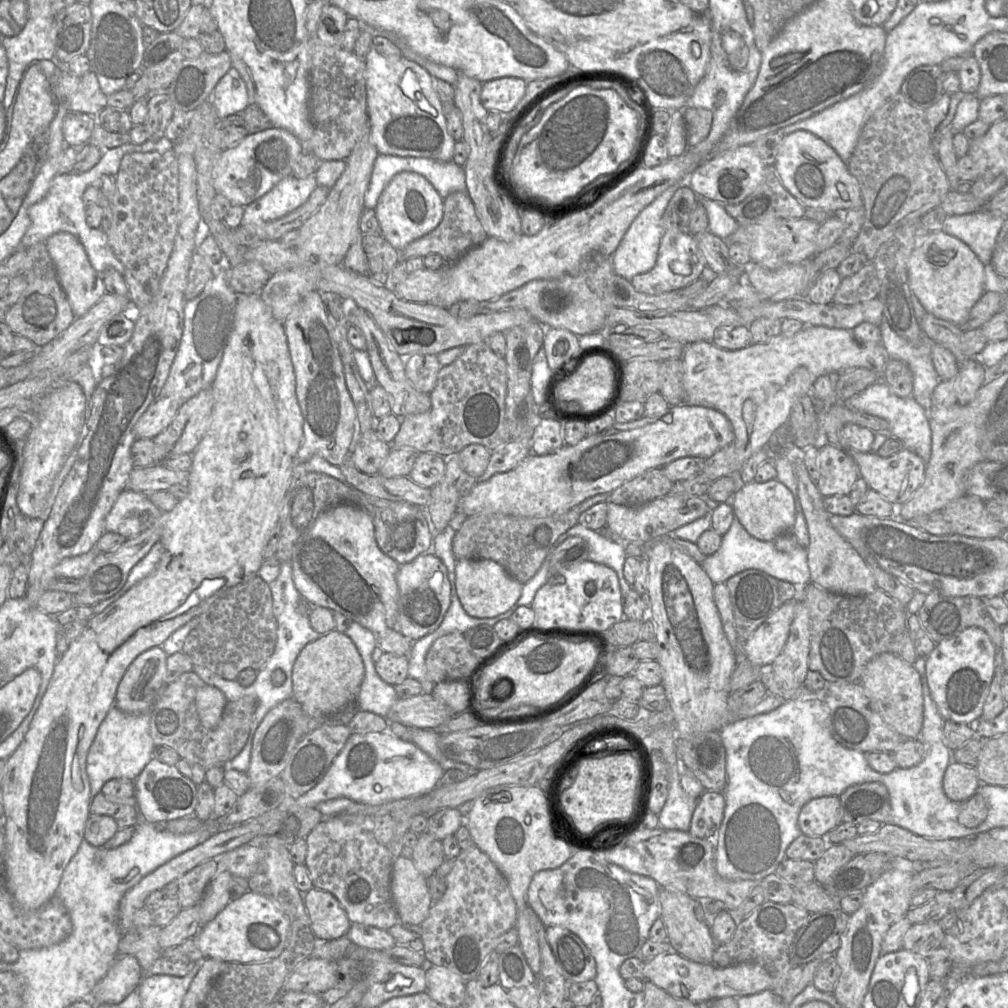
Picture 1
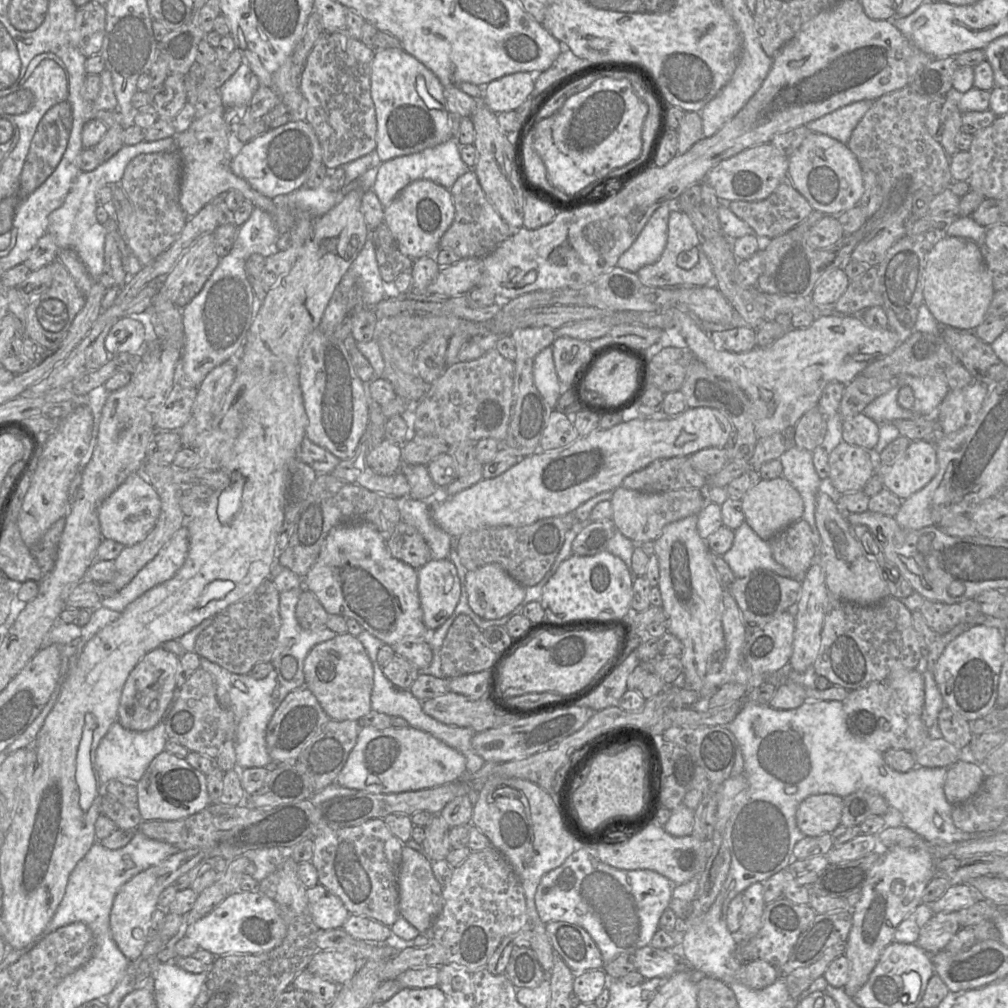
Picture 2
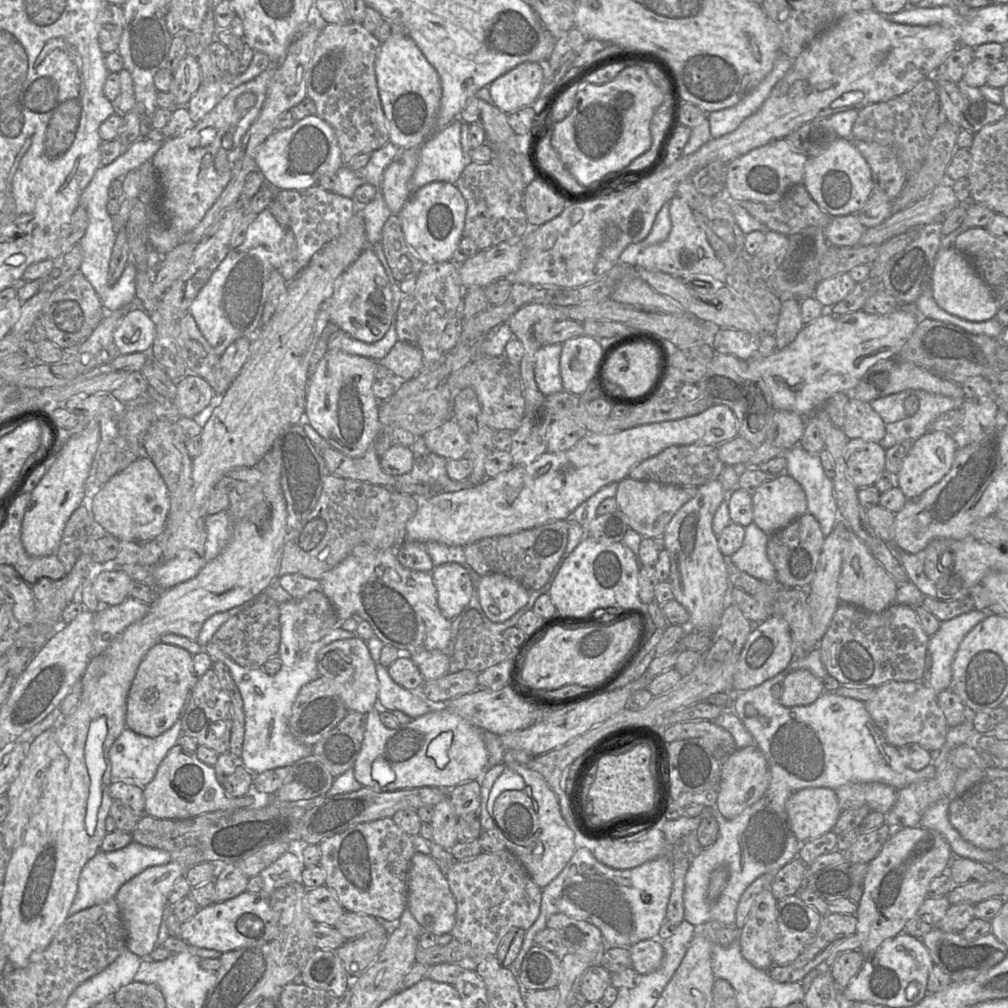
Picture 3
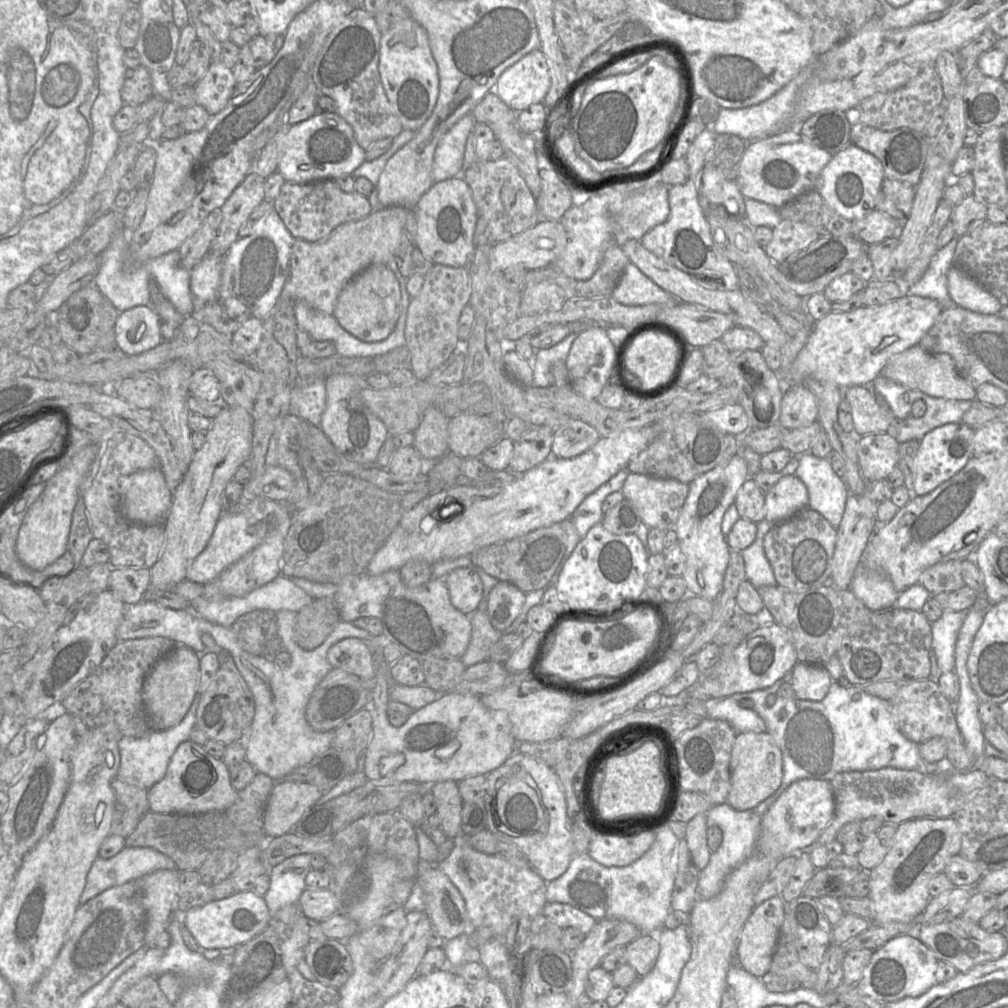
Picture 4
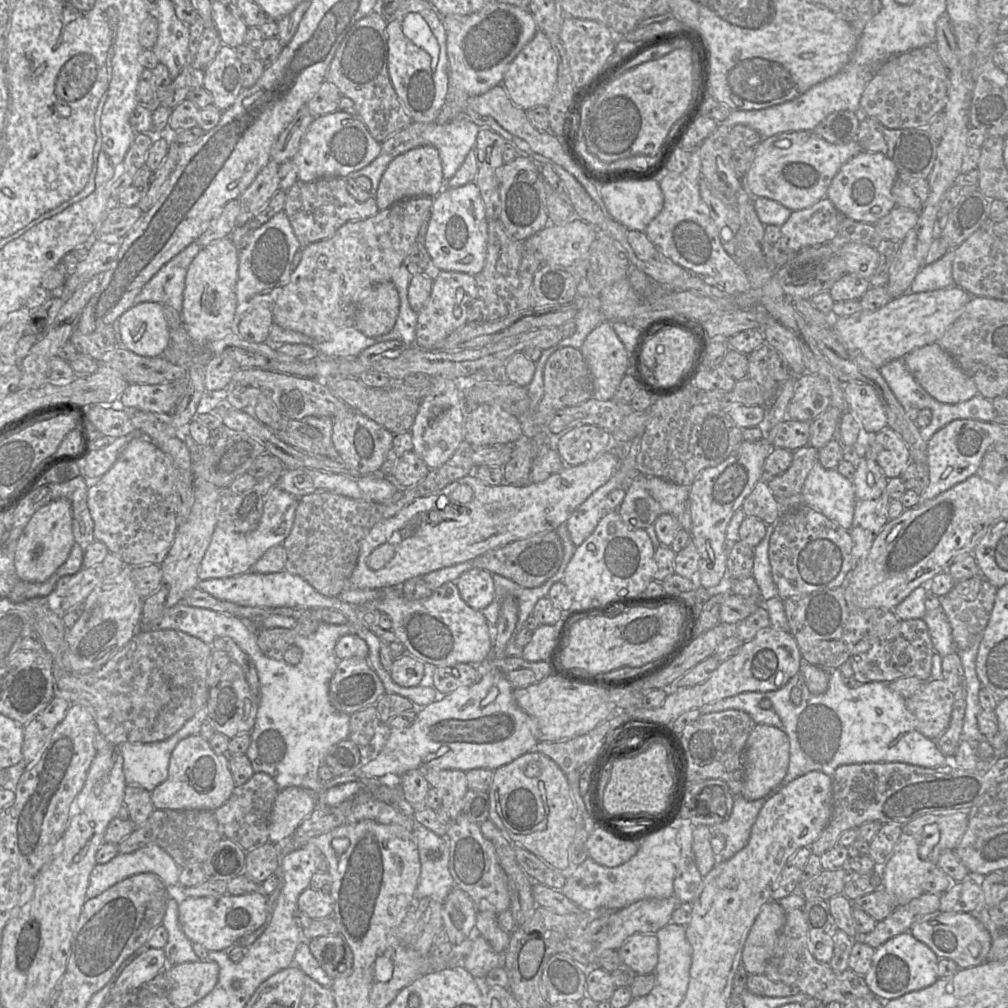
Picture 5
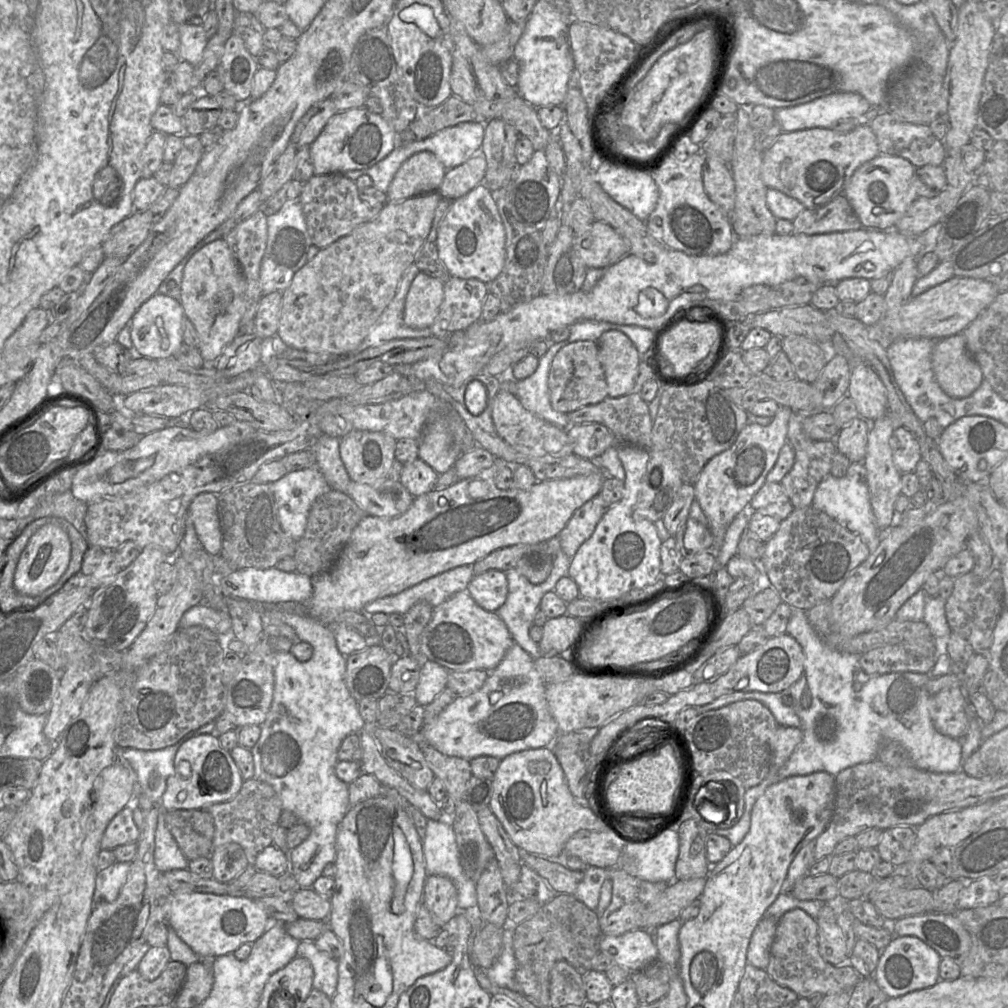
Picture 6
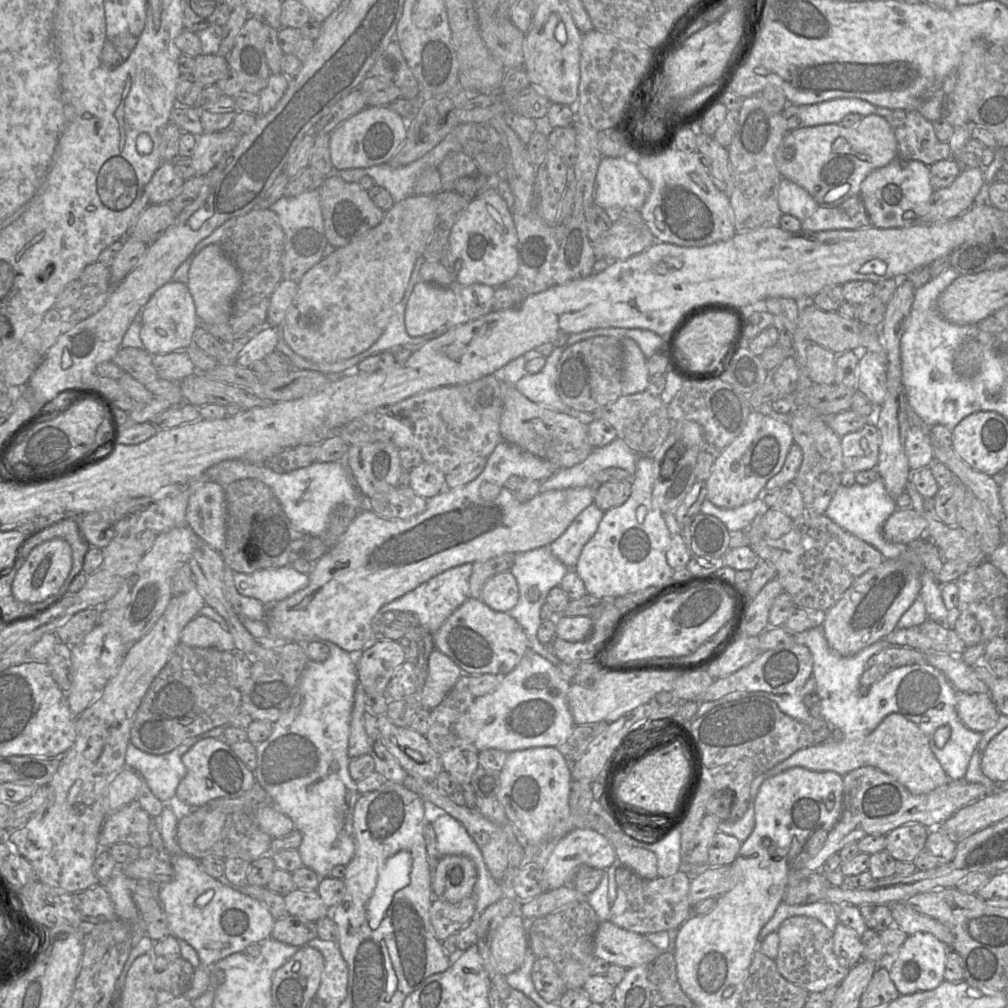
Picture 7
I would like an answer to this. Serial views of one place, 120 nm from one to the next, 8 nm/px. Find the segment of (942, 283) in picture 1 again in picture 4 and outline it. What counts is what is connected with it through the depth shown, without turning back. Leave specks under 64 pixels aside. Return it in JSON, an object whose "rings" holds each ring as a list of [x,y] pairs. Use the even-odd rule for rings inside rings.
{"rings":[[[956,265],[947,273],[947,287],[955,305],[980,314],[998,314],[1003,306],[972,276]]]}

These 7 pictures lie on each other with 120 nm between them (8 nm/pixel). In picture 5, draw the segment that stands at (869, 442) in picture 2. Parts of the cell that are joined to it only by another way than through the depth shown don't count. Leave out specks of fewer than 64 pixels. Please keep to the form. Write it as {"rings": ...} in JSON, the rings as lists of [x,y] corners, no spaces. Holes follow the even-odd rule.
{"rings":[[[864,382],[844,384],[844,395],[849,410],[868,433],[877,433],[887,427],[882,403],[875,389]]]}

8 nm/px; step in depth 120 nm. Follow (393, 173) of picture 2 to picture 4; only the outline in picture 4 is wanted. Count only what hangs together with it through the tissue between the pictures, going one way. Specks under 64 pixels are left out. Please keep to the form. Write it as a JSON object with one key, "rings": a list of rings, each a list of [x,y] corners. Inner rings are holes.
{"rings":[[[467,114],[459,119],[439,140],[433,159],[434,183],[460,176],[463,173],[464,153],[475,119]]]}

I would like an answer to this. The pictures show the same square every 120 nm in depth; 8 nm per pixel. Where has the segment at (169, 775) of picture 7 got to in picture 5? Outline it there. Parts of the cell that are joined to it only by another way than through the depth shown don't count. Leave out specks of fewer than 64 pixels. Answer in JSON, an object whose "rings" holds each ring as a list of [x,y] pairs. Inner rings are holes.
{"rings":[[[206,706],[201,707],[177,732],[169,738],[151,743],[129,743],[119,745],[123,757],[123,772],[127,785],[143,788],[151,792],[168,777],[169,762],[175,746],[184,738],[197,735],[207,718]]]}

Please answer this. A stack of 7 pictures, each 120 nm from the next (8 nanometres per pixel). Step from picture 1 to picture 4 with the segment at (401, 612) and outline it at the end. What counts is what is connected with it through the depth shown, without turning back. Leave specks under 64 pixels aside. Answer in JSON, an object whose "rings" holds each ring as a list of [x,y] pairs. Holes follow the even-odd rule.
{"rings":[[[457,568],[445,576],[444,581],[456,609],[466,615],[477,610],[483,597],[483,583],[474,568]]]}

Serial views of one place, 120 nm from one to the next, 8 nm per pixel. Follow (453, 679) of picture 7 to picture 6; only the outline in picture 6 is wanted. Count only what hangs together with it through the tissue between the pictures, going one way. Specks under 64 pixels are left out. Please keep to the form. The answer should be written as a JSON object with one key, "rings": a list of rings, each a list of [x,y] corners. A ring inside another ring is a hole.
{"rings":[[[430,660],[425,661],[421,667],[420,680],[411,693],[417,703],[423,707],[430,704],[447,687],[449,673],[440,664]]]}

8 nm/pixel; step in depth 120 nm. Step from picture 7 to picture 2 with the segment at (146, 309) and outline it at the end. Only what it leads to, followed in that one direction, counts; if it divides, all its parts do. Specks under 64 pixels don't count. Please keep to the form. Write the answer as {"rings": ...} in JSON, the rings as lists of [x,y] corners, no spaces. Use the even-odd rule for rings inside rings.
{"rings":[[[125,316],[118,319],[110,329],[105,347],[112,354],[141,352],[148,342],[148,335],[141,322]]]}

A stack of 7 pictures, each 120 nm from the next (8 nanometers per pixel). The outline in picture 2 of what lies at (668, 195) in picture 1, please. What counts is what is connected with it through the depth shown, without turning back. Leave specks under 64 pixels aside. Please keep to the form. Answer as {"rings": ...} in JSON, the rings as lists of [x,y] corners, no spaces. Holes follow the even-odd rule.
{"rings":[[[675,200],[658,207],[633,244],[619,257],[617,266],[636,273],[645,265],[655,263],[663,253],[668,237],[668,219]]]}

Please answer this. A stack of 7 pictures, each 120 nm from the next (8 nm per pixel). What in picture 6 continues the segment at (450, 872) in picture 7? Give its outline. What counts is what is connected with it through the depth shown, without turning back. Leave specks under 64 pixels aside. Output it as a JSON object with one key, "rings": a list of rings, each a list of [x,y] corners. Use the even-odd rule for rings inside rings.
{"rings":[[[429,875],[424,885],[423,904],[434,923],[443,928],[459,912],[456,886],[445,876]]]}

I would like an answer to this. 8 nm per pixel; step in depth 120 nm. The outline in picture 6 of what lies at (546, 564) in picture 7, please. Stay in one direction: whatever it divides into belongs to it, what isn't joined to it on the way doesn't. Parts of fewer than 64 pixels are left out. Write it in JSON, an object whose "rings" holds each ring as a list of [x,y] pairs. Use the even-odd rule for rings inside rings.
{"rings":[[[559,537],[551,538],[546,542],[553,556],[553,568],[549,577],[541,584],[534,585],[529,580],[515,569],[505,571],[508,581],[508,596],[506,602],[501,606],[496,613],[507,626],[513,642],[517,643],[524,651],[526,651],[533,659],[539,658],[541,655],[538,643],[534,642],[530,636],[530,628],[534,625],[534,617],[537,610],[540,608],[540,602],[543,596],[550,591],[553,591],[556,583],[564,576],[568,575],[570,560],[562,550]]]}

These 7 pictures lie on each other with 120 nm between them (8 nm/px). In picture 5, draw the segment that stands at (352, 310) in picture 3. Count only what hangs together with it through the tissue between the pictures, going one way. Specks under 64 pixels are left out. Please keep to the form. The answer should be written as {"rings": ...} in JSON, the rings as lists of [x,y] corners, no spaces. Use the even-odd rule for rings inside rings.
{"rings":[[[393,282],[374,285],[359,301],[354,327],[374,338],[390,332],[399,312],[399,294]]]}

